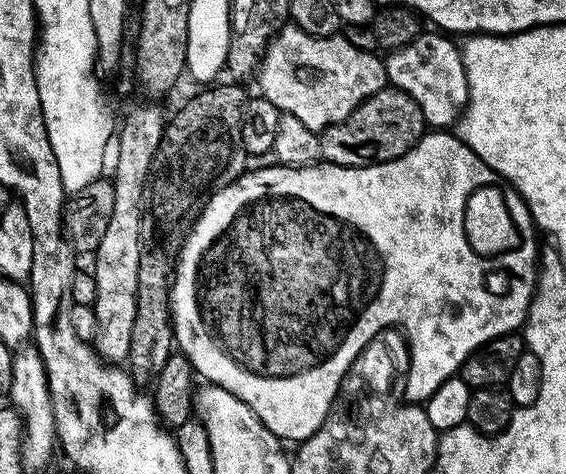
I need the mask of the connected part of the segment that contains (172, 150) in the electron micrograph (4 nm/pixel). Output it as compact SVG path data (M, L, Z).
M222 82L214 83L212 86L205 86L200 89L201 93L198 96L193 96L171 119L164 125L164 132L162 140L159 142L157 153L154 156L153 164L150 166L148 176L148 183L145 186L143 207L141 209L141 249L139 250L139 278L138 278L138 298L137 305L135 306L135 324L131 331L130 350L127 359L127 371L133 378L134 385L146 386L152 385L159 370L163 370L164 363L167 358L174 355L175 341L173 339L173 315L169 312L169 290L171 281L173 279L174 271L177 267L177 255L181 252L181 247L185 244L187 234L193 228L193 223L197 221L198 214L205 209L205 203L211 199L213 193L218 188L222 188L224 184L235 182L241 177L241 173L246 171L247 168L247 153L243 142L241 141L241 123L243 122L243 110L245 109L245 102L247 93L241 89L242 85L237 82L228 82L229 84L221 84Z

